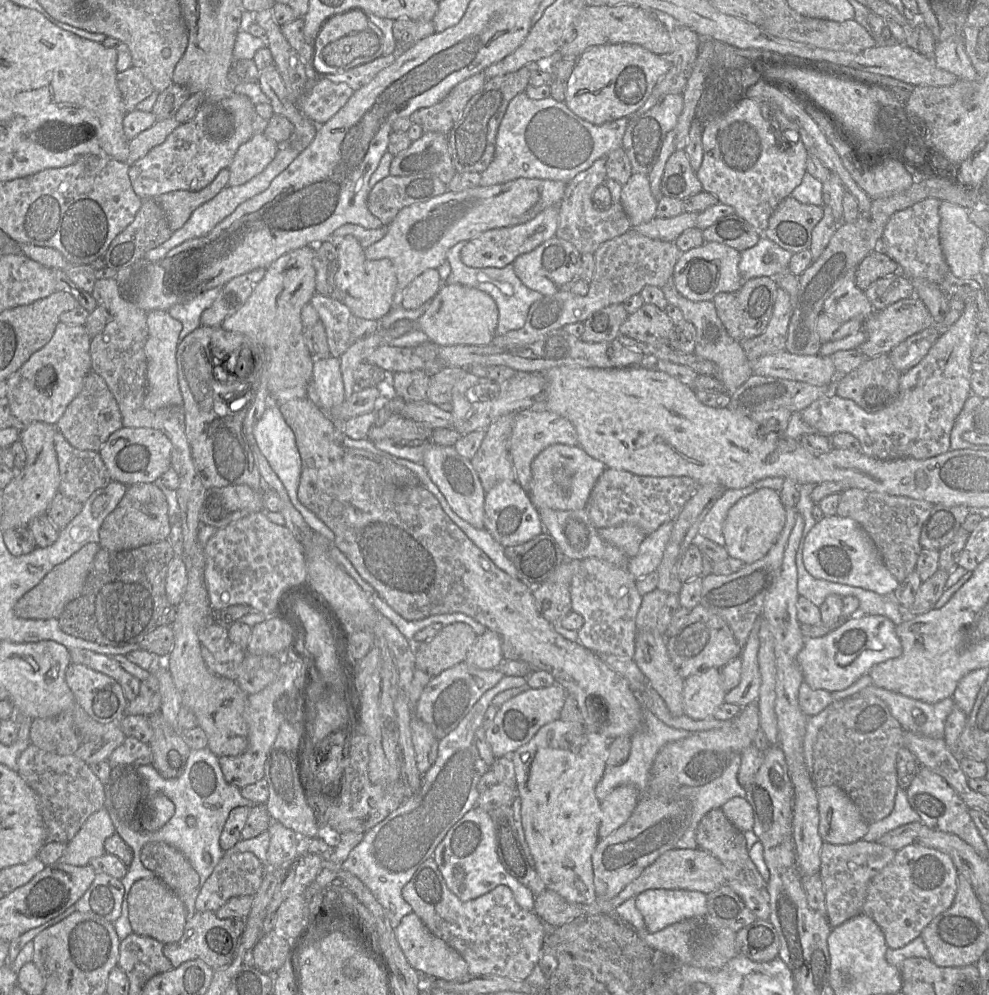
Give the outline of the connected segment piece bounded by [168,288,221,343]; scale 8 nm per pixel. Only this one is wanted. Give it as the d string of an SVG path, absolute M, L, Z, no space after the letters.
M221 288L207 290L194 299L172 306L168 312L182 323L183 329L179 335L179 343L200 325L203 311L209 308L220 293Z

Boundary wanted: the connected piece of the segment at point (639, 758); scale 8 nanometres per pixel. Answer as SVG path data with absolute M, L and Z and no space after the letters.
M642 707L642 716L641 727L631 736L632 744L628 760L620 766L607 765L602 779L596 786L595 794L600 801L603 801L616 787L626 784L634 785L638 789L641 798L643 792L646 791L648 787L653 762L662 747L669 742L684 739L694 733L666 725L647 707Z

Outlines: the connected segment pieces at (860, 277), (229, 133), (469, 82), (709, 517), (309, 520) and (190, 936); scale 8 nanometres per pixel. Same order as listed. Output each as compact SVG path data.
M879 249L869 253L858 265L856 284L865 291L877 279L901 274L898 264Z
M241 94L217 101L204 101L196 114L176 127L166 139L129 166L131 186L140 199L151 199L177 190L199 191L209 185L221 169L228 168L240 145L254 134L255 105Z
M483 72L470 76L453 87L438 103L413 112L409 116L411 122L420 125L424 132L441 132L448 135L467 102L486 81L487 78Z
M769 477L759 480L745 488L727 489L702 520L698 533L721 546L725 546L722 527L729 509L739 499L750 495L761 488L770 488L780 493L784 480L785 479L782 477Z
M271 399L270 404L266 408L264 414L255 425L253 434L259 450L283 483L293 506L302 515L303 519L311 527L313 532L319 533L327 538L330 542L333 542L333 531L312 511L306 508L298 499L298 487L302 471L301 456L296 444L295 434L293 430L286 423L283 414L279 410L277 404L274 401L271 401Z
M197 912L189 917L185 924L181 939L175 943L165 944L164 956L173 968L190 960L202 960L213 970L223 969L231 964L237 947L238 939L245 929L246 919L219 919L214 912Z

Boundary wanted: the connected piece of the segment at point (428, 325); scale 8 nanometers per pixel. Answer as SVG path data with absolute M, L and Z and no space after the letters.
M443 282L425 313L416 321L402 319L393 323L385 331L385 343L418 329L424 332L432 343L439 346L485 346L496 337L497 324L498 308L490 295L476 288Z

